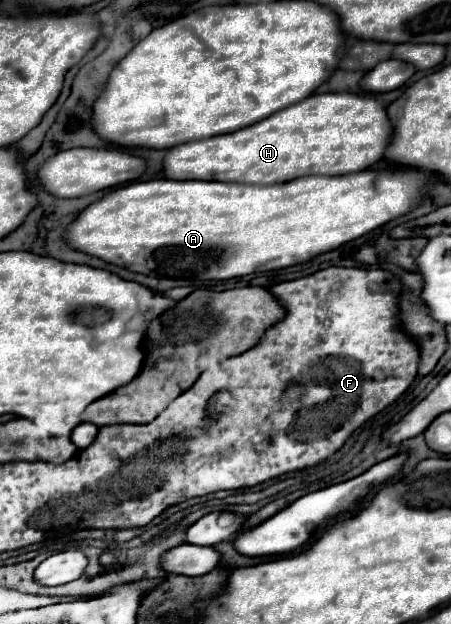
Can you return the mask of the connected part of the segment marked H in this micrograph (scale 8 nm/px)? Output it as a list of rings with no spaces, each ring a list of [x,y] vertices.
[[[321,93],[289,105],[235,133],[177,145],[165,153],[167,179],[207,179],[247,185],[287,183],[305,175],[347,175],[377,163],[389,143],[391,125],[381,101],[367,95]]]

